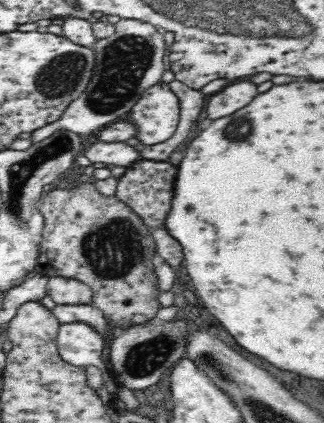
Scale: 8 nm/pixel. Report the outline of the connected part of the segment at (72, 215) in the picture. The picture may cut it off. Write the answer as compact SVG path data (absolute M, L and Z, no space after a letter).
M89 182L79 183L75 185L71 190L64 190L60 186L54 189L52 192L46 193L43 195L42 200L40 201L39 212L43 215L44 225L42 230L42 241L40 244L40 256L37 259L37 272L47 276L61 276L66 279L75 279L79 282L85 283L91 287L91 294L93 295L92 304L97 308L103 311L105 319L107 319L107 330L105 330L104 338L104 350L101 354L102 358L108 358L109 360L109 349L112 340L115 338L115 332L121 330L121 328L129 328L137 324L144 324L147 320L156 319L157 310L159 310L159 294L161 290L159 289L159 281L157 275L155 275L154 267L156 264L156 244L153 238L153 235L149 232L149 229L145 226L145 223L132 211L130 206L127 206L124 202L121 202L116 195L114 196L105 196L96 189L94 184Z

